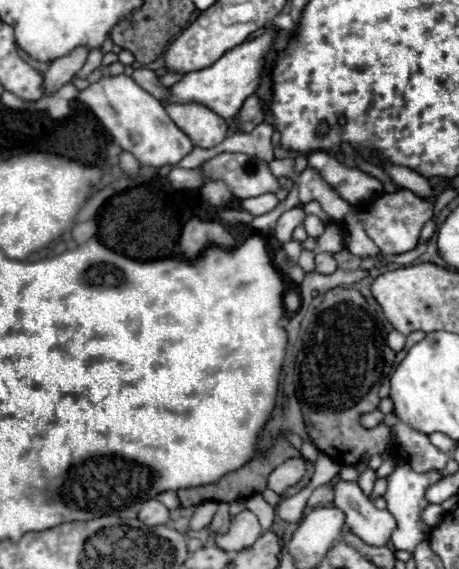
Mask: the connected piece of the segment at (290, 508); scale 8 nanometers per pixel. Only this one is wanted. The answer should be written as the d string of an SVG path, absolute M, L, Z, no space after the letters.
M304 492L304 496L290 496L290 498L282 498L282 506L276 508L278 516L284 522L300 522L302 514L304 514L304 506L308 500L310 492Z

